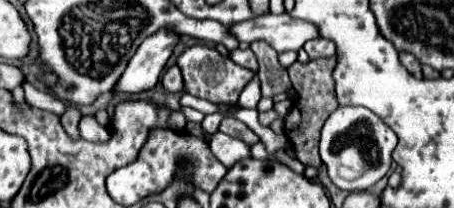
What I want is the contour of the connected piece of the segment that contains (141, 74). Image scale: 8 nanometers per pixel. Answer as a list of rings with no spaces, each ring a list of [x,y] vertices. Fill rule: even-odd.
[[[159,30],[155,36],[149,36],[137,48],[113,90],[119,94],[139,94],[153,88],[173,52],[175,42],[177,34],[167,30]]]

